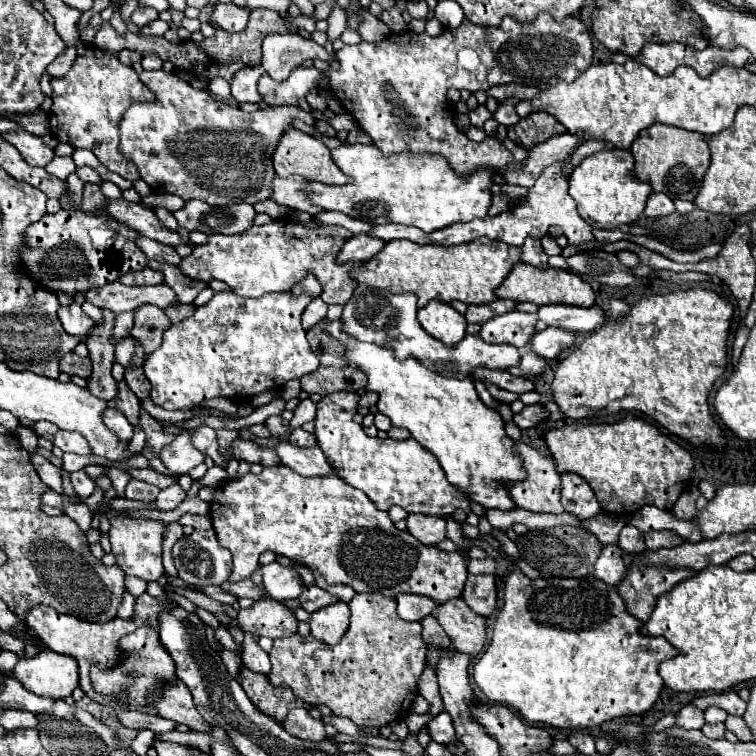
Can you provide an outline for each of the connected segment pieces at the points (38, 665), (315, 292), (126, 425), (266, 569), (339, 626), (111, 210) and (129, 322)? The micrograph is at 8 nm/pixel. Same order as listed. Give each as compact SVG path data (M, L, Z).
M42 650L14 668L14 678L30 692L46 698L66 698L78 686L78 664L70 654Z
M308 276L308 278L304 278L300 284L296 284L292 290L290 290L290 294L308 294L308 296L312 296L312 298L316 298L316 296L320 296L320 284L318 284L318 280L314 278L314 276Z
M106 408L106 412L102 412L102 420L120 440L130 440L132 438L132 434L134 434L132 424L122 416L122 412Z
M272 562L268 566L262 566L262 578L266 594L272 600L290 600L302 594L304 582L294 568L286 568L278 562Z
M344 602L330 604L310 616L312 636L328 646L338 644L338 640L346 634L348 624L350 624L350 608Z
M112 200L108 202L108 214L124 224L128 224L130 228L138 230L142 236L150 238L150 240L156 240L160 244L166 244L166 246L180 246L180 244L188 244L178 232L172 232L168 230L160 220L158 216L154 214L154 210L142 206L142 204L132 204L132 202L126 202L126 200Z
M122 312L116 316L116 326L114 326L114 334L112 334L112 342L118 344L134 326L134 312Z

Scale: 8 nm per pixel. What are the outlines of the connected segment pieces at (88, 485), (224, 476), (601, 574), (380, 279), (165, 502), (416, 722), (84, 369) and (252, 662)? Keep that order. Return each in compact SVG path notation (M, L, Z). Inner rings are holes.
M78 470L78 472L72 472L72 486L74 486L74 492L78 494L80 500L86 500L88 496L94 494L96 490L96 484L94 480L84 472L84 470Z
M215 465L212 468L209 468L202 478L193 481L190 490L187 492L187 497L192 498L197 496L197 491L204 486L216 488L229 479L226 469Z
M608 544L602 548L596 566L594 566L594 578L610 584L610 586L618 586L624 576L626 576L626 560L622 560L622 550L618 548L618 544Z
M478 238L474 242L458 246L420 246L410 240L392 240L386 242L384 250L378 252L376 258L368 260L360 268L354 268L350 276L356 282L364 282L368 286L388 290L392 294L414 292L420 300L420 308L426 306L430 300L460 300L464 304L488 304L490 300L496 300L494 290L502 284L502 280L506 280L512 266L520 262L520 256L526 264L538 264L540 270L548 268L548 256L542 250L540 240L534 238L526 238L526 244L522 248L488 238Z
M172 484L164 490L160 490L156 504L160 510L174 510L184 498L186 498L186 492L180 488L180 484Z
M408 713L404 720L409 726L409 731L412 733L418 733L419 730L426 725L430 720L432 720L432 716L429 714L418 715L414 713Z
M64 354L60 360L60 370L70 374L70 376L80 376L80 378L90 378L92 374L92 362L90 358L80 358L76 354Z
M250 633L244 635L244 646L241 653L242 664L250 670L270 670L268 654L258 646L254 636Z

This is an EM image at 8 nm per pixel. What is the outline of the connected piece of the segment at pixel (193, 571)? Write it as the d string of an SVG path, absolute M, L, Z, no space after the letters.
M213 529L182 536L174 546L174 562L180 580L192 586L222 584L232 572L232 554L218 546Z

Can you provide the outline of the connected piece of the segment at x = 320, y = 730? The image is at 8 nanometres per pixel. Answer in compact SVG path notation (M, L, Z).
M294 708L282 722L286 732L290 732L296 738L320 742L326 738L326 730L322 720L314 720L306 708Z

